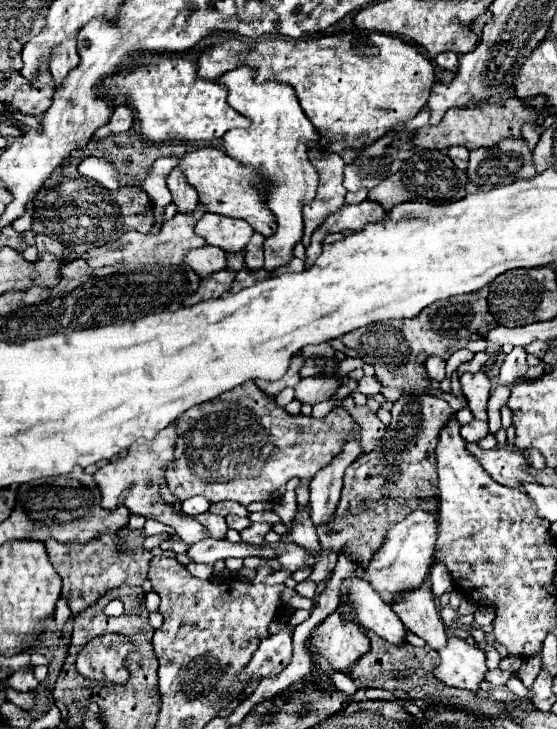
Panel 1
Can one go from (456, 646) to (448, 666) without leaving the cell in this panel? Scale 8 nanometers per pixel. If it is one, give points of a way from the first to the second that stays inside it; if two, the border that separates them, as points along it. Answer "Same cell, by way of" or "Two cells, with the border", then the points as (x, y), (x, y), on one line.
Same cell, by way of (450, 656)

